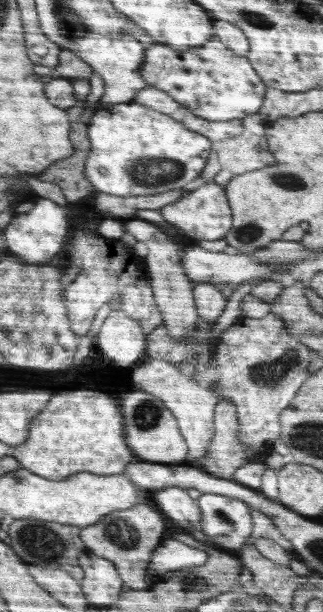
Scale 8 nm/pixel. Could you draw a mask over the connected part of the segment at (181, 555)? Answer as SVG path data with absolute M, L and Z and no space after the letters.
M172 535L154 552L152 558L154 564L150 564L149 573L164 574L168 570L188 568L198 564L201 559L200 554L195 553L192 548L182 544Z

